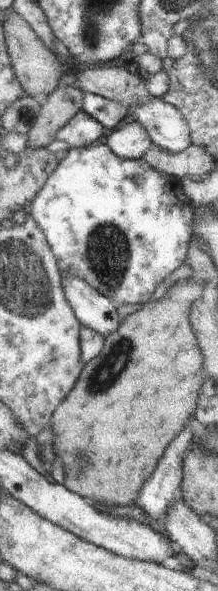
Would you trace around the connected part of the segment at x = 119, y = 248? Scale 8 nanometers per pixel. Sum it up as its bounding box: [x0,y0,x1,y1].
[27,145,196,306]

